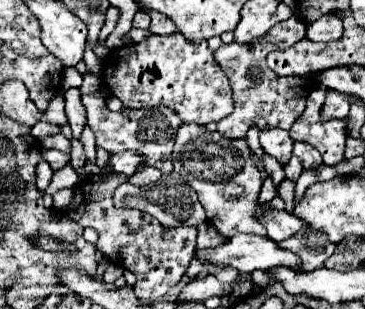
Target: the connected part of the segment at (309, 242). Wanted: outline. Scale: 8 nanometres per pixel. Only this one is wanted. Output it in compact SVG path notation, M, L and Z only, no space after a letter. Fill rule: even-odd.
M304 228L302 234L298 232L292 238L284 240L284 242L278 242L278 248L290 250L300 258L298 270L302 270L302 272L310 272L310 270L322 268L326 258L332 256L332 252L336 248L332 242L326 242L326 244L320 242L320 238L324 238L322 232L314 232L314 236L306 236L308 230L310 228Z

